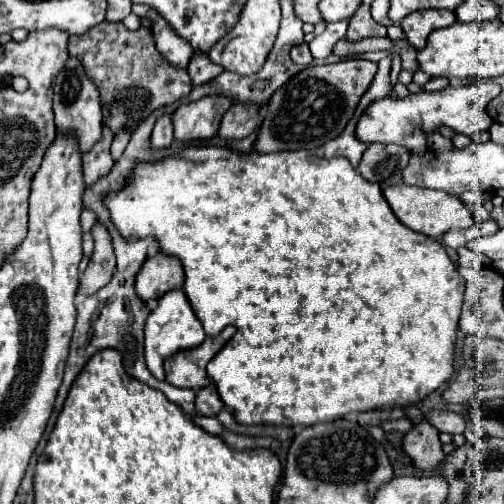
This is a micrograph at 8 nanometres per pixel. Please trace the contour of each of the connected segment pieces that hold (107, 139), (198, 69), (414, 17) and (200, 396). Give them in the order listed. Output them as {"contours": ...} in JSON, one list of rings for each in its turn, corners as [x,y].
{"contours":[[[[102,128],[102,138],[100,142],[96,142],[86,154],[84,154],[84,180],[86,184],[92,184],[96,178],[100,178],[102,174],[108,174],[114,160],[110,154],[110,144],[112,144],[112,130],[110,128]]],[[[194,52],[188,62],[188,72],[190,72],[194,86],[212,80],[216,74],[220,74],[220,70],[222,70],[220,64],[214,64],[204,52]]],[[[420,10],[420,12],[412,12],[408,18],[400,22],[408,42],[416,50],[422,50],[426,46],[426,38],[432,30],[452,24],[454,24],[454,12],[448,10]]],[[[214,384],[206,386],[196,394],[196,410],[202,416],[216,416],[224,408],[224,402],[218,396],[218,390]]]]}

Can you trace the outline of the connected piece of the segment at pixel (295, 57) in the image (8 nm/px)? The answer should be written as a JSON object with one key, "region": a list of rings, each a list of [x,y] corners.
{"region":[[[306,42],[294,46],[294,48],[290,50],[290,58],[292,58],[292,62],[296,62],[296,64],[312,64],[312,54],[310,54]]]}

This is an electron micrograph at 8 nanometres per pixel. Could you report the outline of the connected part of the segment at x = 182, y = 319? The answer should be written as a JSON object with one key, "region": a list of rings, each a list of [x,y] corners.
{"region":[[[172,290],[168,294],[164,294],[164,298],[158,300],[158,306],[154,312],[150,312],[148,320],[146,320],[146,346],[144,346],[144,360],[148,370],[156,376],[158,380],[165,380],[165,372],[162,370],[162,362],[170,356],[174,356],[180,350],[190,350],[196,348],[204,342],[206,334],[204,328],[200,324],[200,320],[196,318],[194,310],[190,308],[188,298],[184,296],[182,290]]]}

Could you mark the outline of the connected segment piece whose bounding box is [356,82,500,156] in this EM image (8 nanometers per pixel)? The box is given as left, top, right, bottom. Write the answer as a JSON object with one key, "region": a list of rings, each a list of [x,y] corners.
{"region":[[[476,82],[470,86],[460,88],[444,88],[438,92],[418,92],[408,94],[406,98],[386,96],[360,116],[356,124],[356,138],[364,144],[380,142],[380,144],[394,144],[394,140],[404,146],[408,152],[424,154],[430,150],[428,146],[428,134],[436,132],[440,126],[458,126],[458,134],[472,136],[480,130],[488,130],[492,124],[492,118],[486,112],[486,106],[490,100],[494,100],[500,94],[500,86],[494,82]]]}

